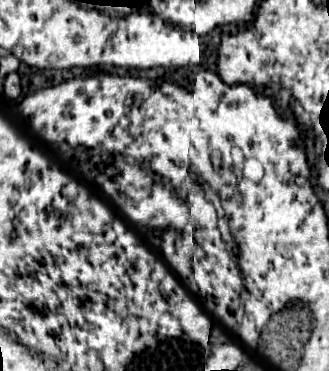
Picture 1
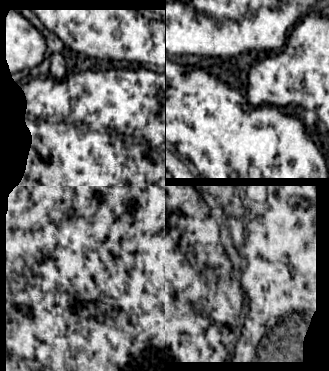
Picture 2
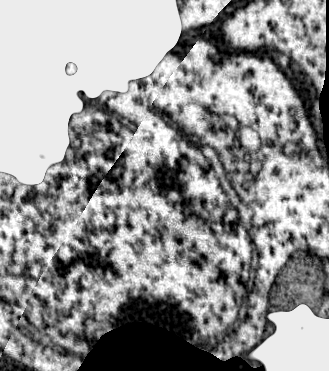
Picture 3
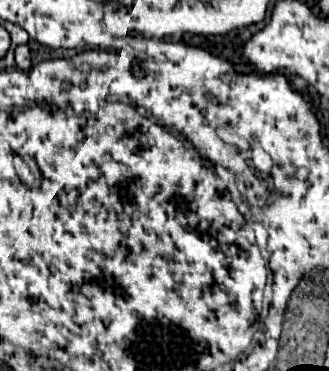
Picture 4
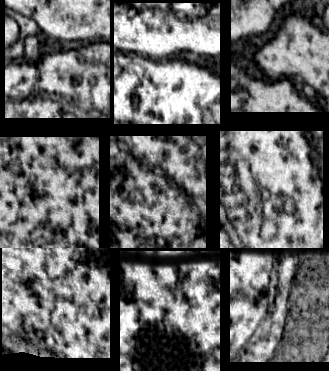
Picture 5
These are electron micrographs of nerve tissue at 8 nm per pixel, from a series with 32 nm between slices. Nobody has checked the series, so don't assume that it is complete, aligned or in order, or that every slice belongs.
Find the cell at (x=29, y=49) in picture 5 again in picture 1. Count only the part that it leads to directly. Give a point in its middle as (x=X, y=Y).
(x=13, y=92)

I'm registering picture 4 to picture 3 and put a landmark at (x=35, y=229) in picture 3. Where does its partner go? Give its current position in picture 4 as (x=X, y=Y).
(x=65, y=229)

